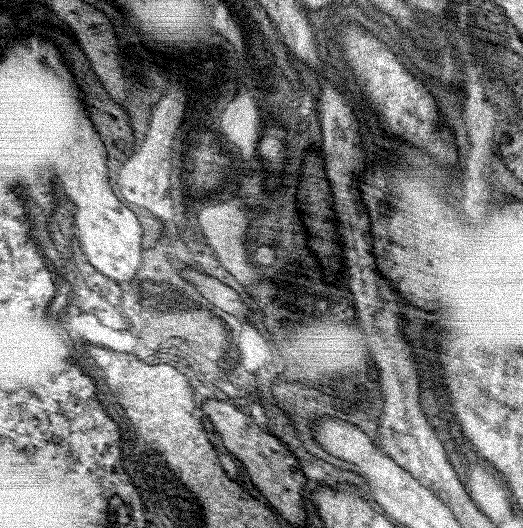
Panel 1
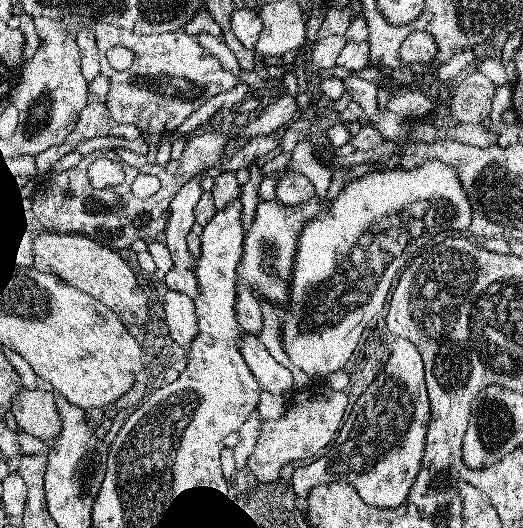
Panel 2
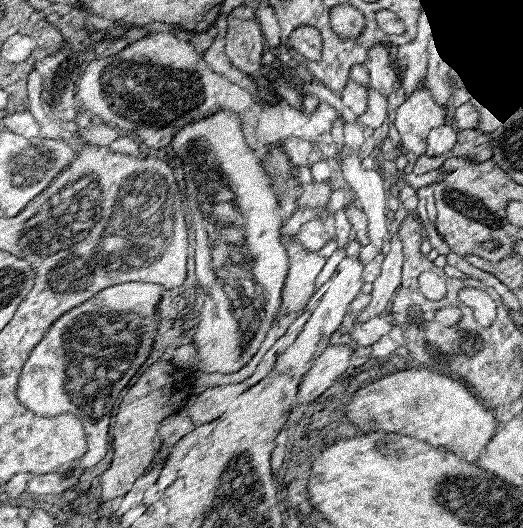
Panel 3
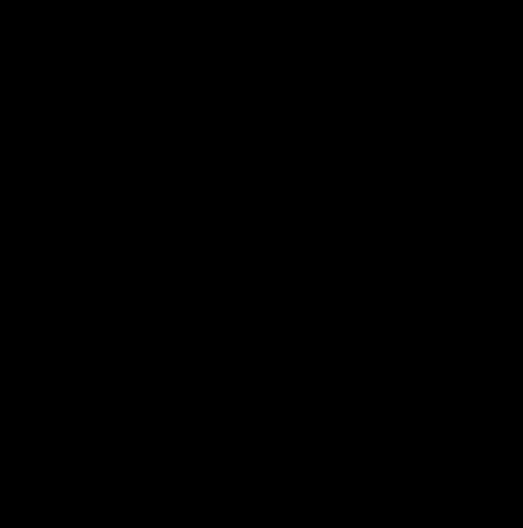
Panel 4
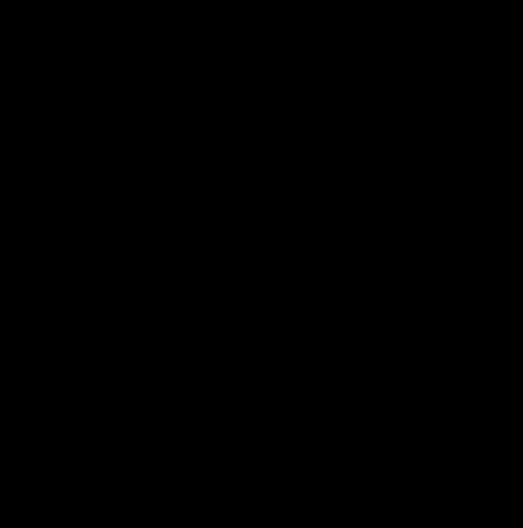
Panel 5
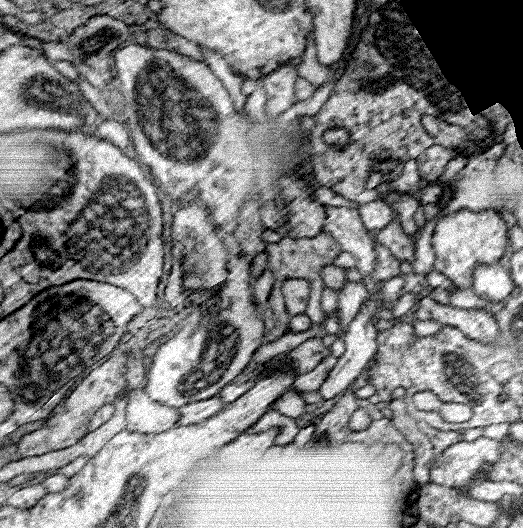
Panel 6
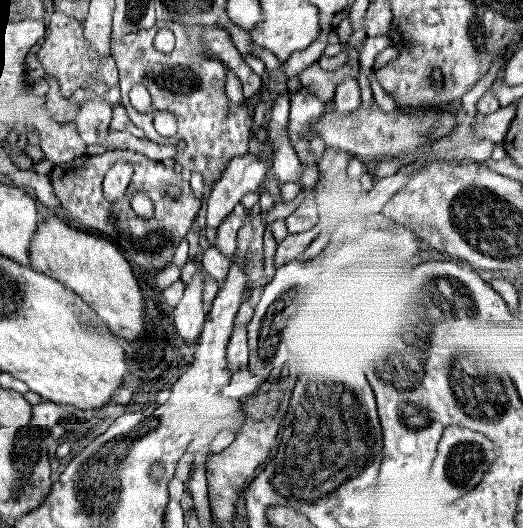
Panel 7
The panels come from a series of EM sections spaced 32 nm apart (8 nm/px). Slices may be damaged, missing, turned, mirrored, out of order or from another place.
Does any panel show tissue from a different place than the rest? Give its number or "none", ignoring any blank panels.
1

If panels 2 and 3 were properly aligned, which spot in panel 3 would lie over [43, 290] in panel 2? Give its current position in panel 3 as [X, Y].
[448, 476]

